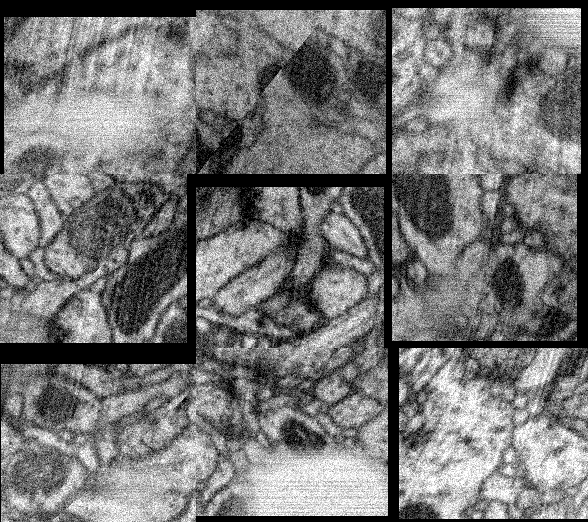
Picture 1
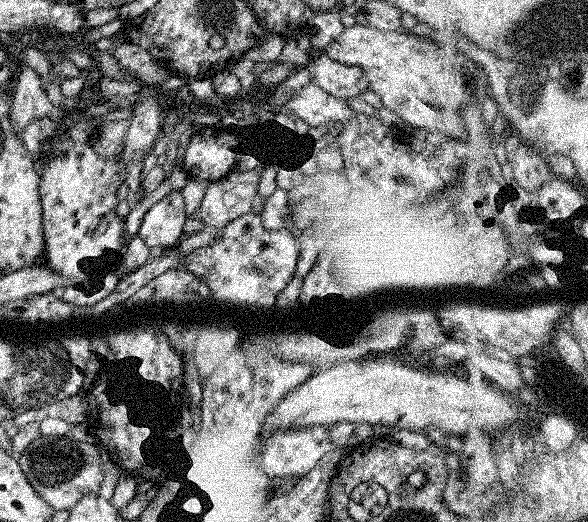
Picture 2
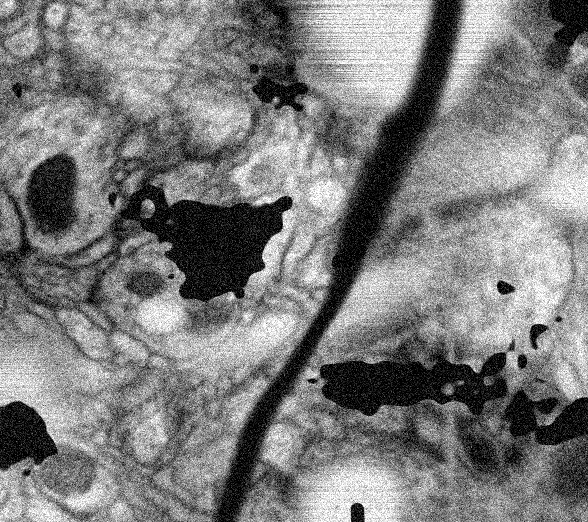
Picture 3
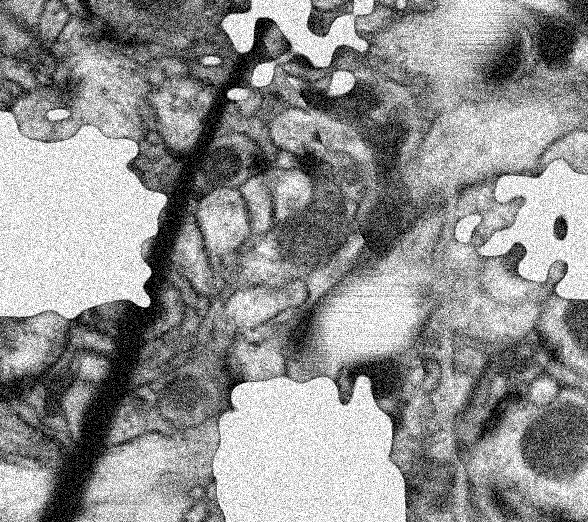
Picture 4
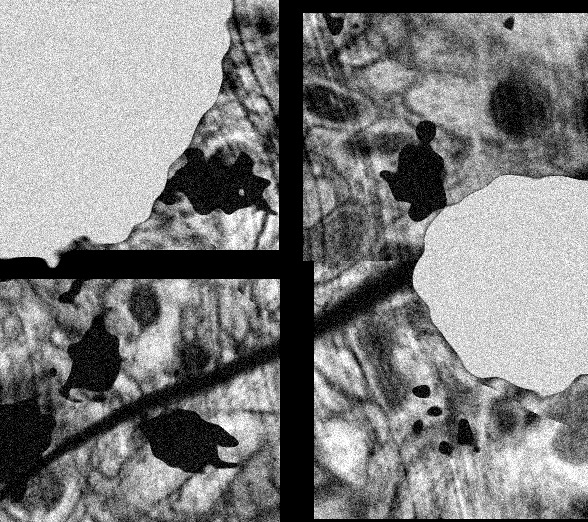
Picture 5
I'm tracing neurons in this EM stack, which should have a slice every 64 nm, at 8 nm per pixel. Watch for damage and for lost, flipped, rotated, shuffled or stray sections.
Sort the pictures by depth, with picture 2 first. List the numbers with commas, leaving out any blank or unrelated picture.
2, 3, 5, 1, 4

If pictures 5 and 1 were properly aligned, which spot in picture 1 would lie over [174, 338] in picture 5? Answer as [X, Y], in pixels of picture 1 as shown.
[536, 307]

